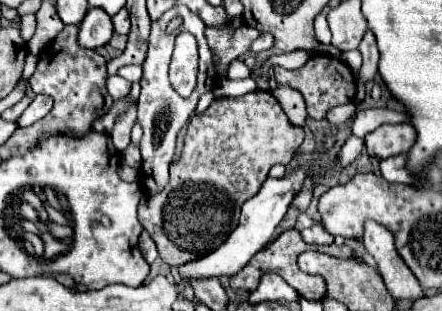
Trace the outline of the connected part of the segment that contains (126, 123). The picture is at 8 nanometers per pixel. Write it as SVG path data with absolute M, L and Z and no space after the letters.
M132 105L114 125L110 137L114 141L114 147L116 151L124 151L128 145L130 145L130 131L132 131L132 125L136 121L136 107Z

